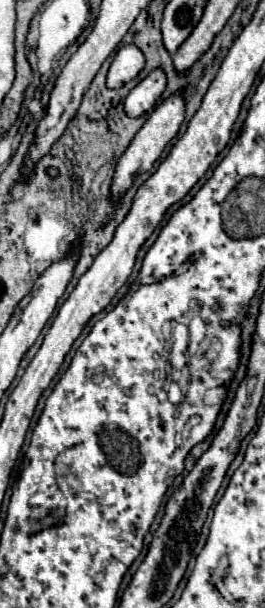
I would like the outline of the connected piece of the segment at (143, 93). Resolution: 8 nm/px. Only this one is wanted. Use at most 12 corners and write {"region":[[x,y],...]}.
{"region":[[152,69],[126,97],[126,113],[150,111],[166,89],[164,69]]}

